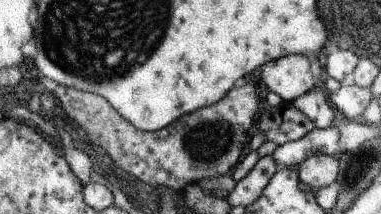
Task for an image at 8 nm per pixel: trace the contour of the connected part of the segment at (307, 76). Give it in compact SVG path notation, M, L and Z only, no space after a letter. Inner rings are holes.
M305 55L281 57L261 68L263 84L279 94L288 105L293 99L308 93L315 86L311 76L311 64Z

